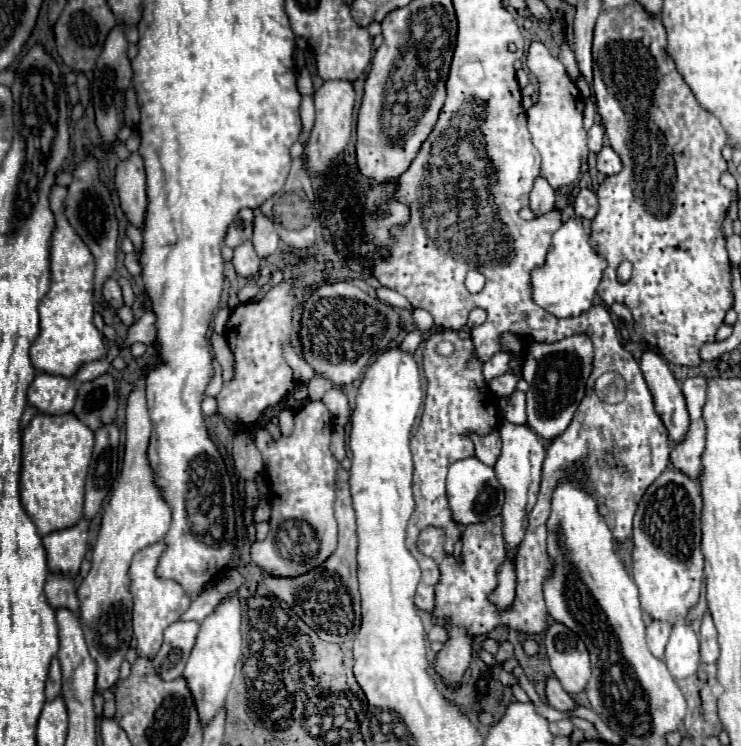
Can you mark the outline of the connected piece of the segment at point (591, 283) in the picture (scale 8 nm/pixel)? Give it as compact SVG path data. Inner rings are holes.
M572 217L554 233L552 245L548 249L546 263L540 269L532 271L532 295L540 307L546 307L556 317L576 317L582 311L592 307L596 289L602 281L602 273L606 269L604 257L596 253L590 245L590 237L584 231L580 219Z

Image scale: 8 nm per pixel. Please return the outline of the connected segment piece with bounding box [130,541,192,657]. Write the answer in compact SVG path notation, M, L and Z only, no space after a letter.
M158 541L156 545L148 545L146 549L142 549L134 555L132 567L130 567L130 577L132 577L130 591L134 595L132 625L134 625L134 637L138 641L136 649L138 649L140 657L154 657L162 645L162 631L170 623L178 621L192 605L190 595L186 593L186 589L178 581L164 579L156 573L156 567L158 567L158 561L160 561L164 549L166 549L164 541Z

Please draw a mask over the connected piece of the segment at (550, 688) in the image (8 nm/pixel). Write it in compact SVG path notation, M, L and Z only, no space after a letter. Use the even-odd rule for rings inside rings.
M546 677L546 699L548 699L548 705L552 705L558 711L568 711L576 707L574 699L562 689L556 677Z

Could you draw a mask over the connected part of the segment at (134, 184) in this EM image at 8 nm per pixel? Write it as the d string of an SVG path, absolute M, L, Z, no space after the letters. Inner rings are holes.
M132 153L128 161L118 163L116 189L128 223L136 225L138 229L144 229L148 195L146 195L146 171L142 157L138 153Z

